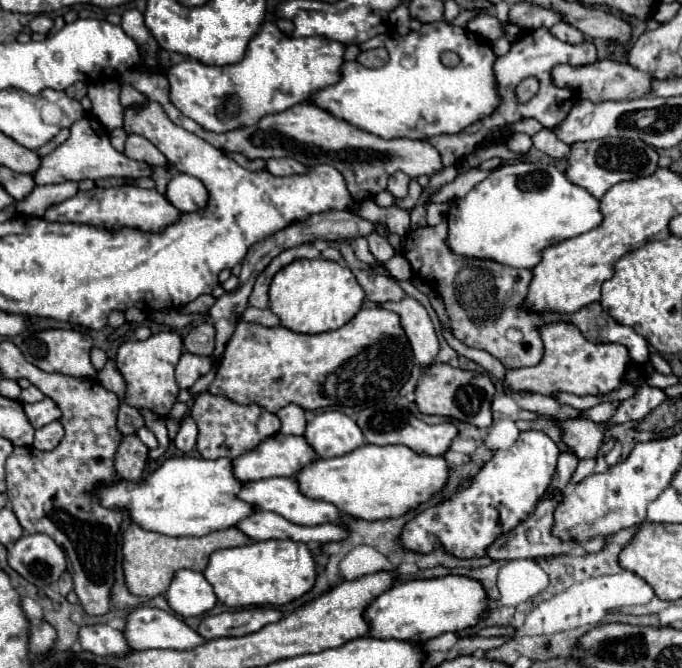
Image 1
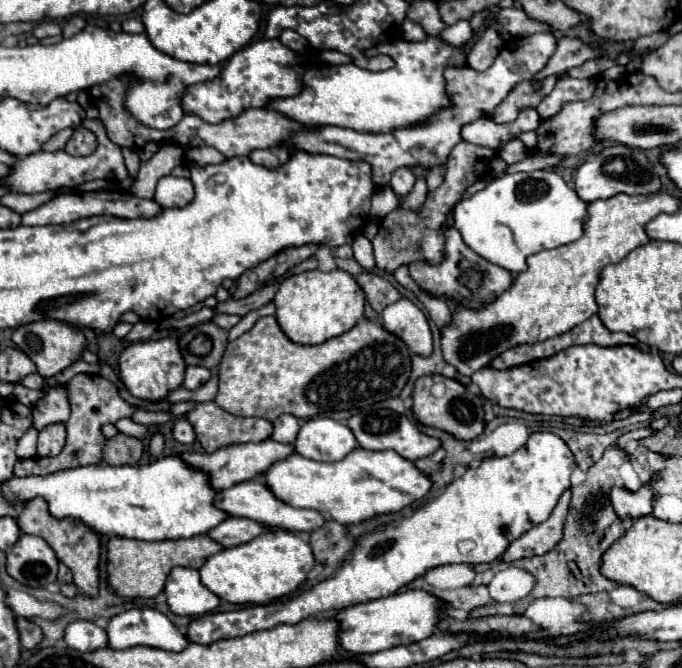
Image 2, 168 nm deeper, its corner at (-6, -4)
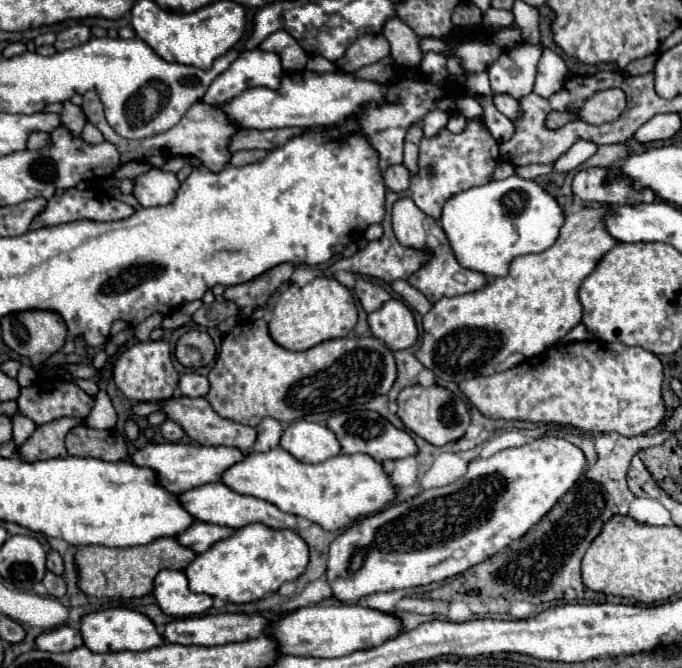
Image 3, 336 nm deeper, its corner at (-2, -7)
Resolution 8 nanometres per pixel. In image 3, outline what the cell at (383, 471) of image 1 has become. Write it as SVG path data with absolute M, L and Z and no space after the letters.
M283 448L251 452L245 460L231 466L221 482L239 494L271 502L279 510L307 518L325 530L347 528L363 516L377 514L397 498L397 486L391 482L383 464L367 458L367 454L339 454L321 464L303 464Z

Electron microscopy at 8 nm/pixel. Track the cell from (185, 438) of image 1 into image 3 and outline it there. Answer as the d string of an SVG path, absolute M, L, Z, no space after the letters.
M165 420L165 422L161 424L161 434L163 434L163 438L169 440L169 442L181 442L183 436L185 436L183 428L181 428L177 422L173 422L173 420Z

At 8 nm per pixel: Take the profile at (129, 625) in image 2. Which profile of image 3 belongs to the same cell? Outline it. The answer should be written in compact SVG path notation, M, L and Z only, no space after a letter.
M109 608L93 612L81 618L81 634L85 644L93 652L119 652L119 650L149 650L151 646L163 646L165 638L157 632L151 618L129 608Z

